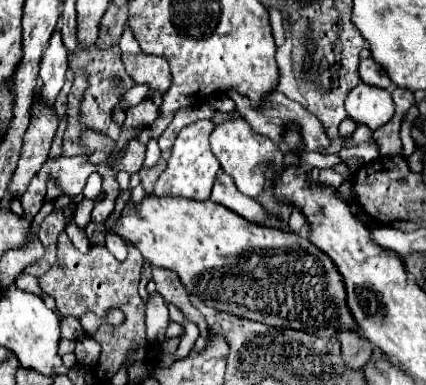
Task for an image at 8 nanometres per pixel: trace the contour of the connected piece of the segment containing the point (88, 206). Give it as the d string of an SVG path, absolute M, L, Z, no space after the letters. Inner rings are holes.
M84 198L84 200L78 202L74 220L76 220L76 224L80 226L80 230L84 230L86 224L90 222L90 212L92 212L92 208L94 208L94 202L92 202L92 200L86 200L86 198Z

